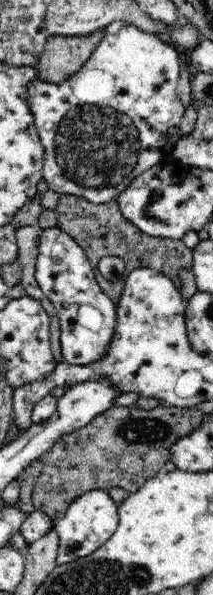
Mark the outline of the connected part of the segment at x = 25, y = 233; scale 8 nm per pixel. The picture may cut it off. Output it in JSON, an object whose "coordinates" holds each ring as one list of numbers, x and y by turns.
{"coordinates":[[38,225,23,226,23,228,16,229,16,242,19,249,17,261,19,261,22,270,22,284,26,294,39,301,45,297,45,293,35,280,35,263,37,263,40,254,41,233]]}

